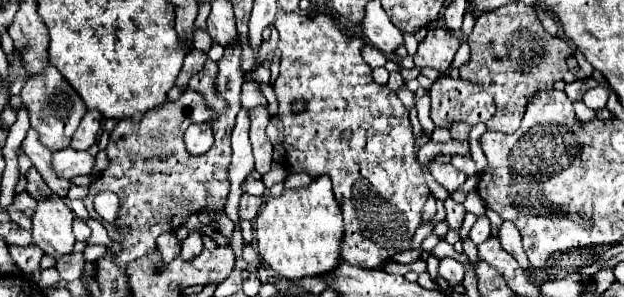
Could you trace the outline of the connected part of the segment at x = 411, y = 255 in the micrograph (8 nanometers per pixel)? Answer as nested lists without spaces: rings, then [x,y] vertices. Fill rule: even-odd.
[[[417,248],[417,250],[405,250],[405,252],[397,252],[397,254],[393,256],[393,262],[411,264],[411,262],[415,262],[419,256],[421,256],[421,250],[419,250],[419,248]]]

